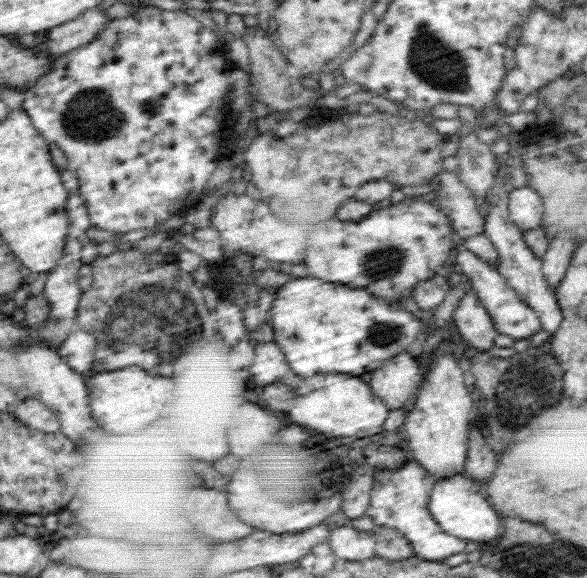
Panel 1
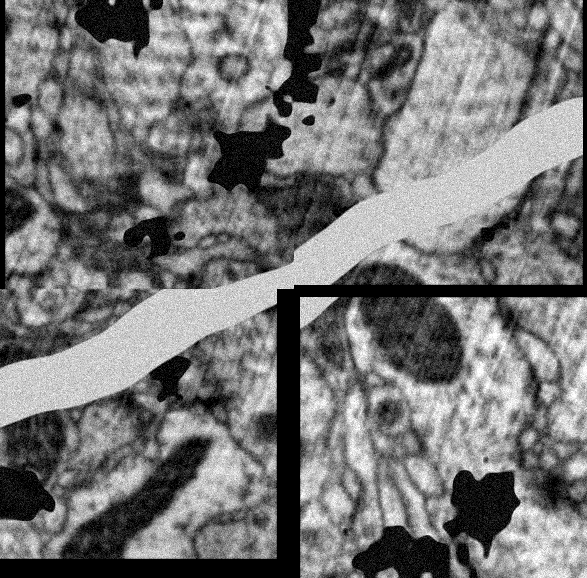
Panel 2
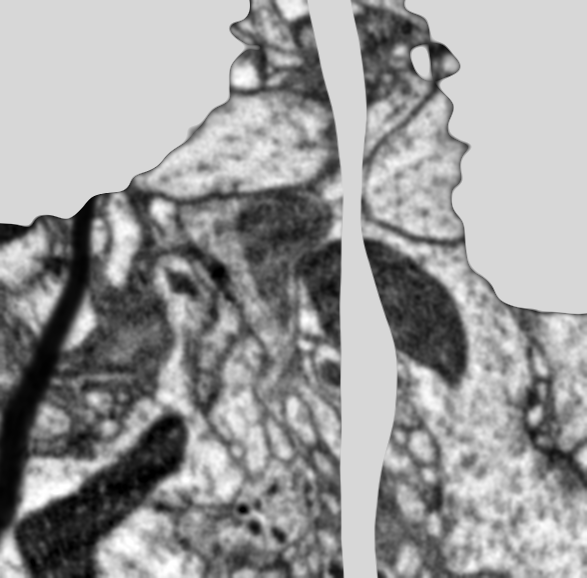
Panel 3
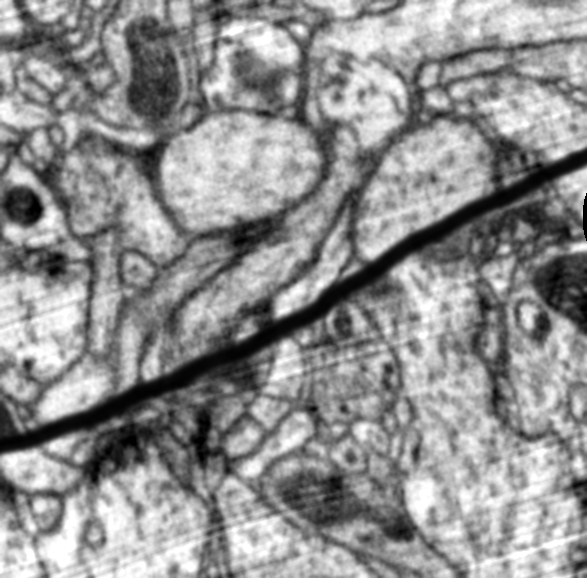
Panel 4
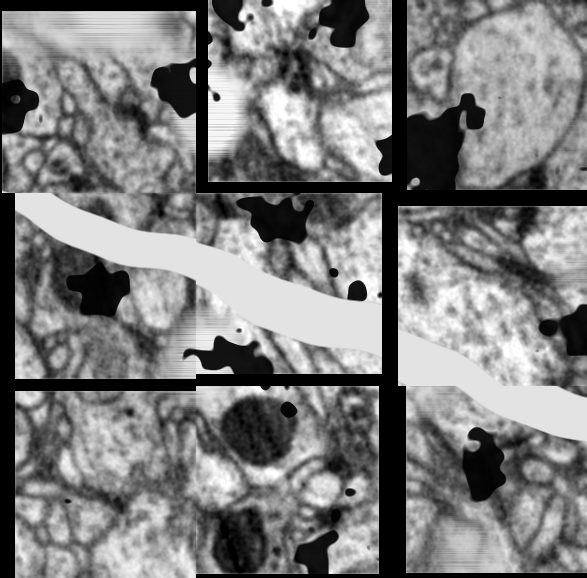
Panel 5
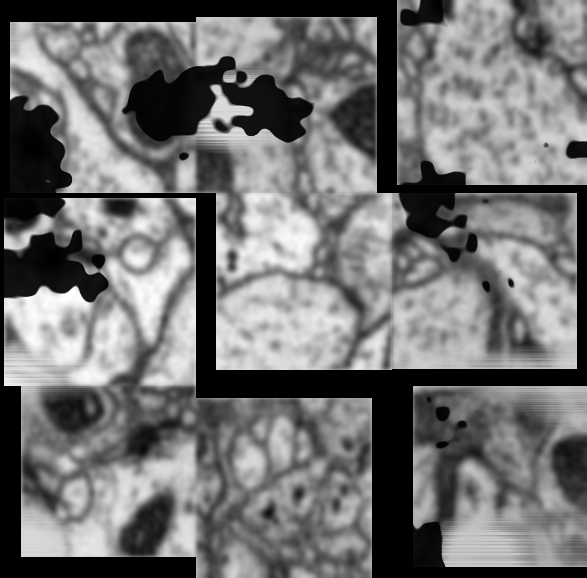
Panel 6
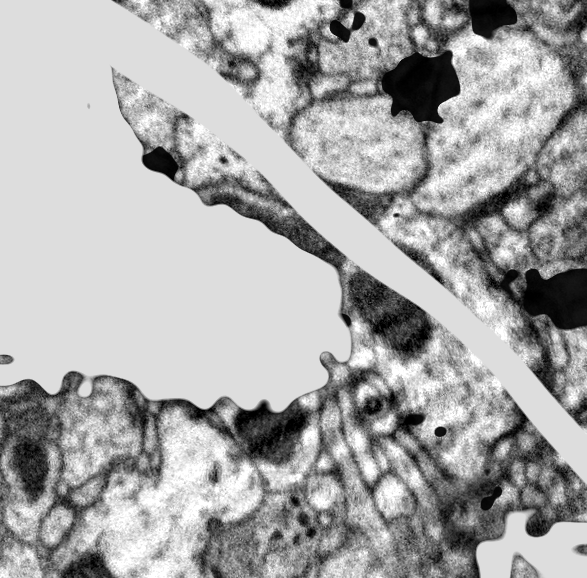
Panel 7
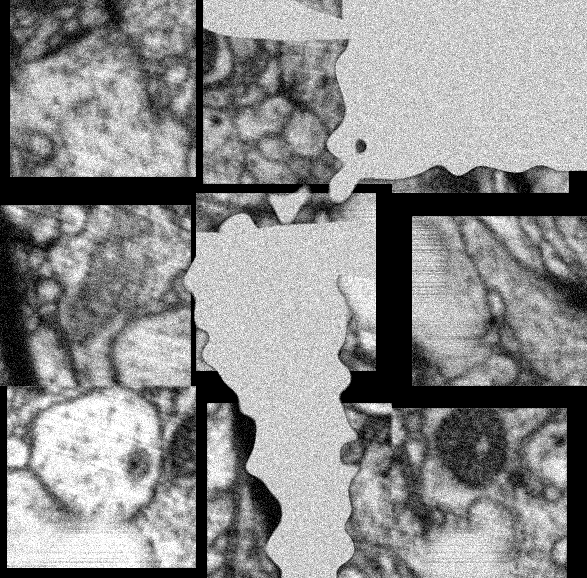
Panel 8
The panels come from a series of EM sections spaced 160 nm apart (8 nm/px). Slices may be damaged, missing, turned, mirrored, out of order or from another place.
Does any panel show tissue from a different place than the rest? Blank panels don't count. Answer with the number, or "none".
1

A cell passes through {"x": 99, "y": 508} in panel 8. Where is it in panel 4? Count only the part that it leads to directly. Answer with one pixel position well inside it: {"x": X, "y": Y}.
{"x": 434, "y": 208}

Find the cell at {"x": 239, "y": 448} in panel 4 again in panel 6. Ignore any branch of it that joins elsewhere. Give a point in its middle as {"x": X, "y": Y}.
{"x": 249, "y": 459}

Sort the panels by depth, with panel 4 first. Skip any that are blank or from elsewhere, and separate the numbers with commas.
4, 6, 3, 2, 7, 5, 8

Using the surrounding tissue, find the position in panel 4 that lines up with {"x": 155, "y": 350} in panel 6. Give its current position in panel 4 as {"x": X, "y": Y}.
{"x": 162, "y": 368}

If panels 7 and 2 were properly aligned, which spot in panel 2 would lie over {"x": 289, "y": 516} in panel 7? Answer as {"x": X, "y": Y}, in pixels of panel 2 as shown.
{"x": 313, "y": 538}

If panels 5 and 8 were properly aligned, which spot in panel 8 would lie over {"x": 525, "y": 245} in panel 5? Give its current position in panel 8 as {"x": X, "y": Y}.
{"x": 119, "y": 22}

